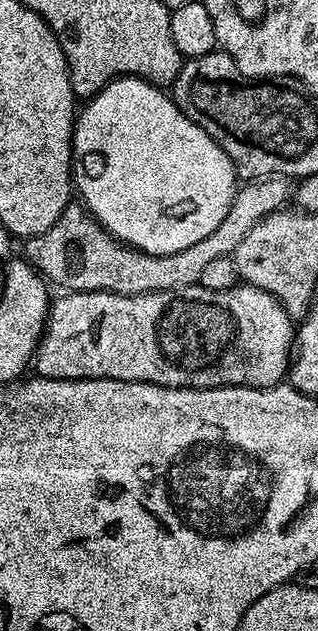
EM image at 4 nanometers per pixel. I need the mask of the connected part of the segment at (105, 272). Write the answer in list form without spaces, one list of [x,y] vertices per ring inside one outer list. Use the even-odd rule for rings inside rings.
[[[281,176],[247,181],[235,189],[232,208],[228,216],[220,220],[220,228],[216,228],[212,236],[204,236],[204,240],[192,244],[192,248],[184,248],[184,252],[172,252],[166,256],[135,250],[114,238],[85,205],[71,204],[64,208],[60,220],[56,220],[48,232],[25,239],[24,258],[43,279],[63,286],[61,289],[66,292],[103,290],[113,294],[147,294],[184,288],[197,283],[201,270],[209,262],[233,255],[240,240],[244,240],[260,220],[283,209],[291,194],[291,183]]]

